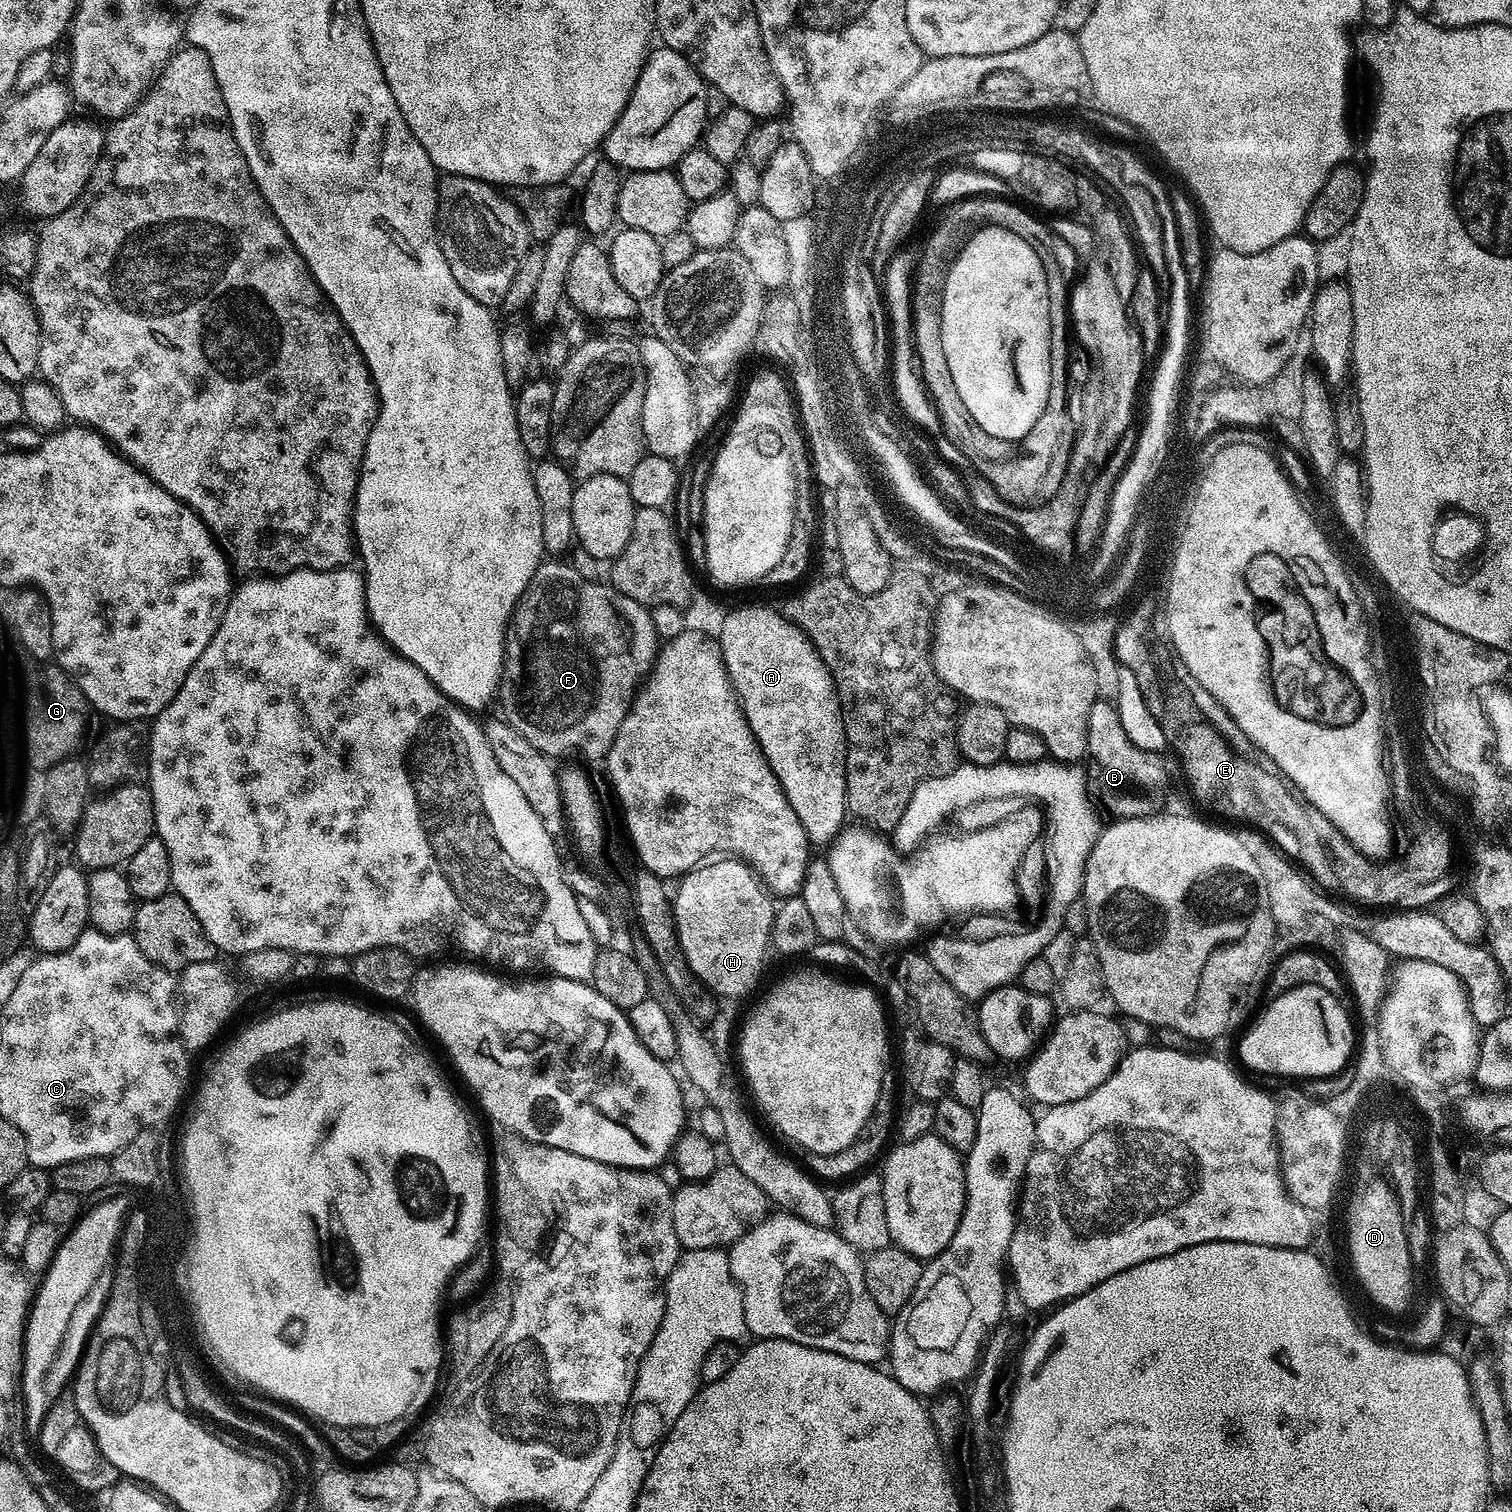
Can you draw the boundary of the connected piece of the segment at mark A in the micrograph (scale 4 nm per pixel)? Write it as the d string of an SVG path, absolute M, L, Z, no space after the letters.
M748 604L745 608L731 609L731 611L727 613L725 622L722 625L722 632L719 636L718 643L722 650L722 658L728 671L728 677L732 683L732 689L740 699L740 709L744 712L746 722L754 734L754 738L758 742L758 746L762 750L762 754L766 758L770 770L774 770L774 778L778 778L780 789L784 791L786 802L790 802L794 814L798 814L798 822L802 822L802 830L806 830L806 838L808 839L809 845L831 845L836 837L840 835L846 824L844 823L844 816L846 817L844 799L846 798L846 750L848 749L848 743L846 742L846 734L844 733L844 719L840 714L840 699L836 693L832 676L828 672L828 667L822 662L822 658L816 652L812 641L804 635L801 628L797 628L796 625L788 619L783 611L775 612L774 609L763 608L760 604Z

